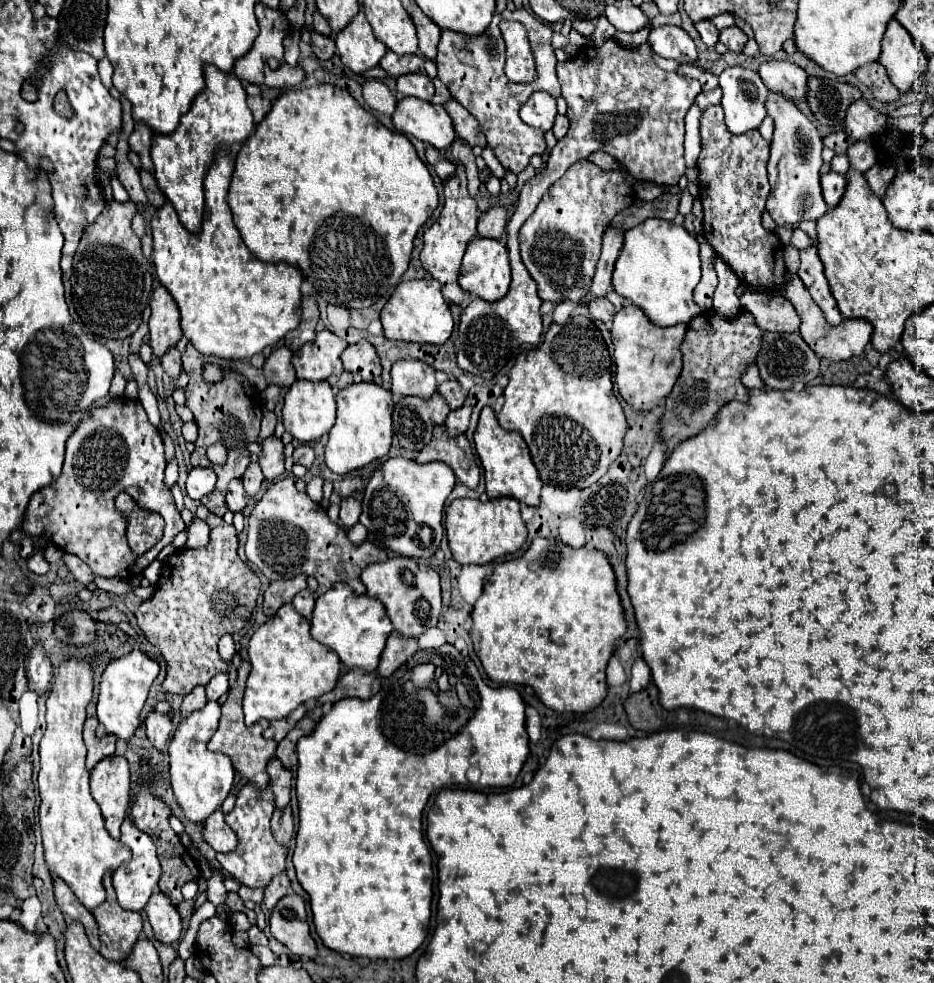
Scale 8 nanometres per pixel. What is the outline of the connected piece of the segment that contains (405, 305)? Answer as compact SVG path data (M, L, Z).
M436 279L402 281L392 293L392 297L386 301L380 321L384 325L384 335L388 339L400 339L400 341L412 341L412 343L442 345L444 341L450 339L454 329L450 307L442 297L442 289Z

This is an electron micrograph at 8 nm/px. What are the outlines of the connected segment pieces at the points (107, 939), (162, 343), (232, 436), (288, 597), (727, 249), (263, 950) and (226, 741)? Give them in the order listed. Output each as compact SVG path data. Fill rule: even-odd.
M106 873L104 877L106 885L106 901L100 905L100 909L94 911L94 919L100 929L102 939L102 957L108 961L124 961L132 947L136 945L140 933L142 933L142 917L136 911L126 911L116 901L116 891L112 887L112 873Z
M162 285L154 289L150 307L152 307L152 315L148 319L150 345L152 345L152 353L156 357L162 357L170 347L176 347L176 343L182 337L180 311L178 305L172 301L170 293L162 289Z
M190 343L186 347L186 351L182 353L182 367L184 367L184 371L190 373L190 383L186 385L186 405L194 413L194 421L198 425L198 439L196 439L196 449L192 453L192 465L194 467L212 467L218 475L216 489L202 499L202 505L206 505L212 513L224 517L224 513L228 511L226 503L224 503L228 483L236 477L242 477L246 467L250 465L248 443L258 439L264 407L262 407L262 401L260 401L258 389L252 387L248 383L248 379L242 377L236 371L230 371L230 369L224 367L224 379L218 381L218 383L208 383L202 375L204 373L202 369L210 361L214 361L214 357L198 353ZM214 443L222 443L228 449L228 459L226 459L224 465L214 465L206 457L206 449Z
M296 575L288 581L270 583L270 587L264 591L264 613L272 617L282 605L292 603L292 599L304 589L306 589L306 575Z
M708 107L700 119L702 153L698 157L700 169L700 199L704 205L704 237L714 247L736 277L750 285L772 293L780 293L786 285L784 245L772 231L762 227L760 215L766 207L768 185L768 143L760 131L746 131L734 135L724 123L722 107Z
M250 947L250 949L260 959L262 965L274 965L276 963L276 957L274 957L274 953L272 953L270 947Z
M242 661L240 669L238 669L238 681L236 685L230 689L230 695L226 697L226 701L222 703L222 717L220 717L220 727L218 731L214 733L214 737L210 739L208 743L208 749L210 751L220 751L224 755L230 757L236 773L240 777L244 777L248 783L256 785L258 789L266 791L268 787L268 773L266 773L266 765L270 759L276 757L276 749L278 749L278 743L276 741L268 741L262 737L262 727L260 725L252 725L252 727L246 727L244 725L244 715L242 715L242 699L244 699L244 685L246 685L246 679L248 679L248 673L250 673L250 663L248 661Z

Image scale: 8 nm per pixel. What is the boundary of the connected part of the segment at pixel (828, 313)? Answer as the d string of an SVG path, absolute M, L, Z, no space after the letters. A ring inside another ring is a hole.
M806 247L800 251L800 271L798 277L804 281L806 289L810 291L812 299L818 303L818 307L824 311L824 317L830 321L830 325L838 325L844 317L836 305L836 299L832 297L832 291L828 287L828 281L824 277L824 267L818 259L816 247Z

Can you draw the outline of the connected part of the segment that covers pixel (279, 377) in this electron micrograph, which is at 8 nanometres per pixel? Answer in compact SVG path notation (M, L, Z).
M280 347L272 351L272 355L266 359L264 377L268 385L286 385L290 387L296 381L296 371L292 365L292 351L288 347Z

